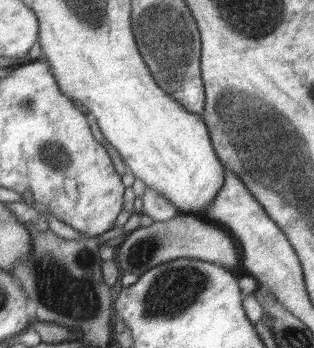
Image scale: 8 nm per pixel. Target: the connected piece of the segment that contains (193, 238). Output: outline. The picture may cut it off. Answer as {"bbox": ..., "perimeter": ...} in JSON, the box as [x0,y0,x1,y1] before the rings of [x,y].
{"bbox":[115,214,242,286],"perimeter":[[[178,214],[170,220],[154,221],[147,227],[138,227],[128,233],[125,241],[117,247],[115,262],[121,270],[124,286],[136,283],[144,272],[178,258],[192,258],[222,265],[229,271],[242,272],[242,253],[236,239],[226,229],[202,220],[195,214]]]}

